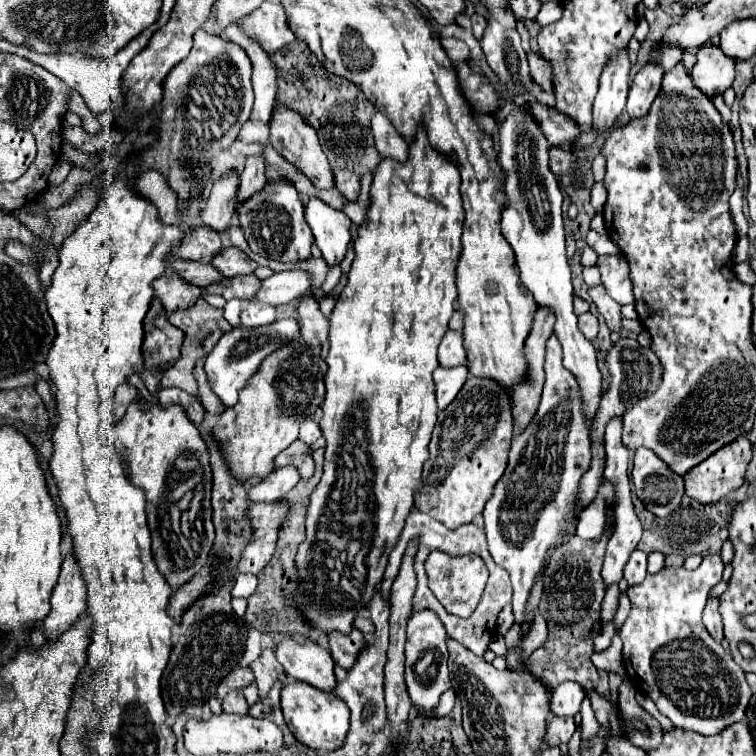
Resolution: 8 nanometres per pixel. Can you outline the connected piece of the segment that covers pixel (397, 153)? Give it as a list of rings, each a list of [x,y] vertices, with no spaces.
[[[375,115],[373,117],[373,137],[375,137],[375,147],[383,159],[395,159],[399,163],[407,161],[409,145],[397,135],[395,127],[385,119],[385,115]]]

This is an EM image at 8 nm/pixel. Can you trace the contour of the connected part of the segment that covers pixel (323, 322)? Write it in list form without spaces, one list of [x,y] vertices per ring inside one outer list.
[[[311,293],[303,295],[297,307],[297,321],[301,327],[301,339],[309,345],[323,345],[329,335],[329,323],[325,315],[319,311],[319,303]]]

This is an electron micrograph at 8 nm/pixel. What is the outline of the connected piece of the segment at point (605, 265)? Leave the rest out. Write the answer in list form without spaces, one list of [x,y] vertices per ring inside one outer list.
[[[601,255],[597,261],[597,267],[601,271],[601,281],[603,281],[603,287],[607,289],[607,293],[619,305],[633,303],[629,265],[617,255]]]

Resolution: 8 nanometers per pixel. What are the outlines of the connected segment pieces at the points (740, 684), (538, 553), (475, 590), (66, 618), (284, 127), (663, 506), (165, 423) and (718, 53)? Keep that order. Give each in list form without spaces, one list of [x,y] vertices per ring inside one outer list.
[[[717,553],[707,555],[695,571],[665,567],[655,575],[647,575],[641,587],[629,587],[631,613],[621,627],[623,663],[629,681],[647,693],[675,727],[701,735],[717,735],[717,731],[741,721],[751,699],[745,673],[735,673],[739,667],[731,655],[701,623],[707,597],[721,575],[723,561]]]
[[[557,337],[547,339],[547,353],[545,353],[545,385],[539,409],[533,421],[511,439],[509,461],[503,477],[497,481],[493,489],[493,497],[487,501],[483,517],[485,517],[485,533],[489,543],[489,553],[493,561],[503,567],[513,583],[513,615],[519,625],[533,623],[527,615],[527,601],[531,589],[535,585],[535,577],[539,575],[545,555],[559,537],[575,535],[577,521],[571,515],[573,499],[577,495],[577,485],[583,473],[589,469],[591,463],[591,441],[589,431],[585,431],[585,419],[581,419],[581,397],[577,395],[577,383],[573,383],[573,375],[561,367],[561,343]]]
[[[475,561],[473,565],[449,567],[445,573],[445,581],[449,583],[429,583],[429,589],[441,601],[441,605],[459,617],[469,617],[487,583],[487,567],[483,561]]]
[[[73,553],[63,561],[59,583],[51,595],[51,611],[43,621],[43,635],[47,641],[57,641],[61,633],[85,613],[85,581]]]
[[[283,103],[275,105],[269,127],[271,127],[271,145],[273,145],[273,149],[279,155],[283,155],[299,173],[303,173],[317,189],[331,189],[333,173],[331,173],[329,161],[327,161],[327,157],[321,149],[321,143],[319,143],[319,137],[317,137],[315,129],[309,127],[297,111],[289,109]]]
[[[645,447],[635,451],[633,461],[633,485],[645,509],[657,517],[665,517],[675,511],[685,493],[683,479],[669,471],[667,463]]]
[[[131,403],[127,407],[125,417],[117,423],[117,451],[121,453],[123,463],[127,465],[125,473],[129,479],[145,491],[147,503],[147,525],[151,531],[151,551],[155,565],[159,573],[165,577],[167,585],[171,589],[179,589],[183,583],[187,583],[209,559],[213,541],[215,541],[215,529],[211,521],[211,467],[209,467],[209,451],[205,451],[205,441],[199,433],[199,429],[189,421],[185,411],[181,407],[173,405],[167,409],[161,409],[159,405],[149,405],[151,411],[141,411],[137,403]]]
[[[701,47],[691,79],[707,97],[721,95],[735,79],[735,61],[729,59],[719,47]]]

